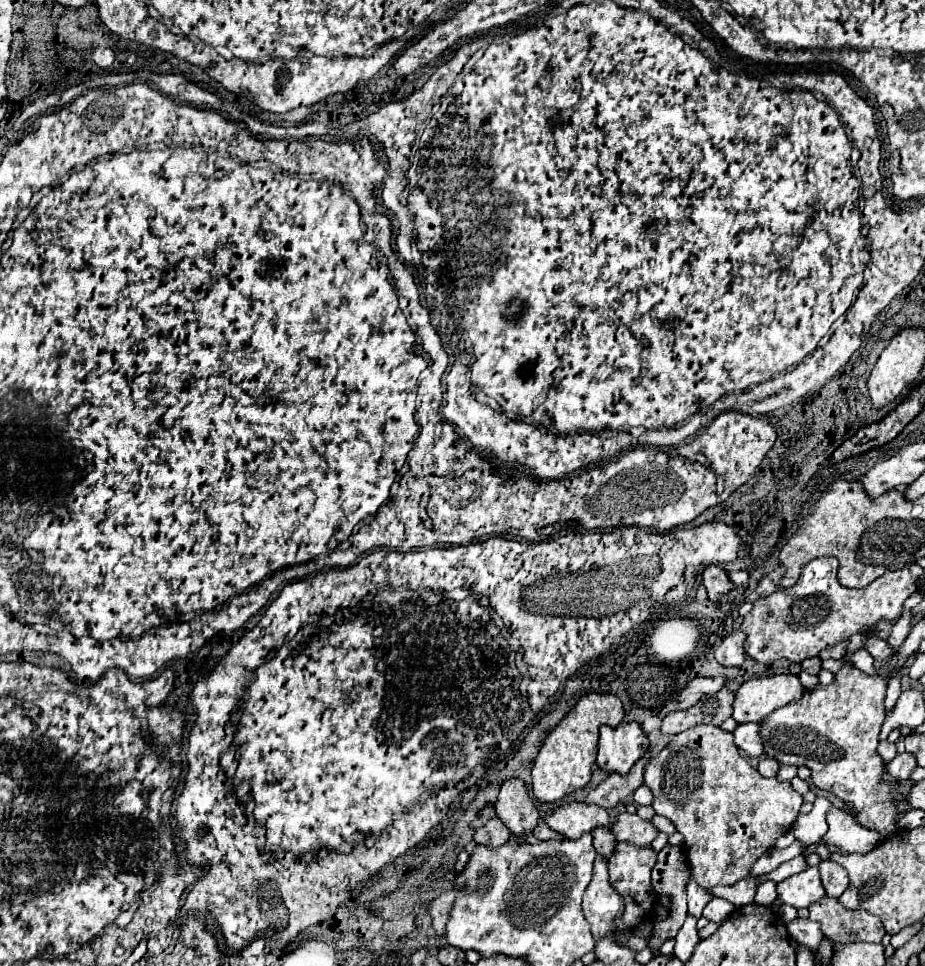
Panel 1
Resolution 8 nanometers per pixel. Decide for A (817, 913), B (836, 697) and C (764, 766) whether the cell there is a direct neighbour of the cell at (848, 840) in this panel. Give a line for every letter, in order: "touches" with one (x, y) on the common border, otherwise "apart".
A: apart
B: touches (867, 827)
C: apart

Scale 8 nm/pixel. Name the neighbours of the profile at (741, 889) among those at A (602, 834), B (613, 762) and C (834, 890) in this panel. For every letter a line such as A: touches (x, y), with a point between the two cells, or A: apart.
A: apart
B: apart
C: apart

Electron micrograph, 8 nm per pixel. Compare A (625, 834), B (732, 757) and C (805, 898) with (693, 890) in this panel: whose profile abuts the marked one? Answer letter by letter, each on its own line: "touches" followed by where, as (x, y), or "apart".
A: apart
B: touches (697, 883)
C: apart

